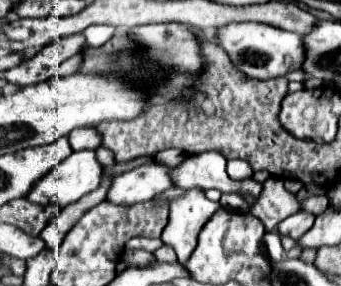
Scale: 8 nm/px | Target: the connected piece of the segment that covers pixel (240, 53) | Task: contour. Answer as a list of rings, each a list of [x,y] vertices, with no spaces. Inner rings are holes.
[[[229,23],[217,29],[215,37],[231,57],[233,65],[239,67],[247,77],[273,79],[301,69],[301,35],[297,33],[283,31],[265,23]]]

